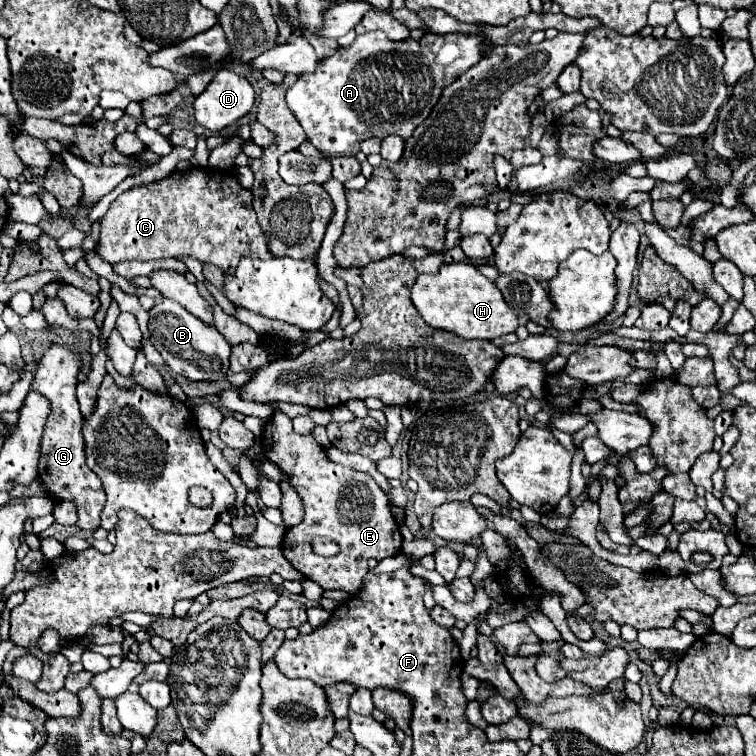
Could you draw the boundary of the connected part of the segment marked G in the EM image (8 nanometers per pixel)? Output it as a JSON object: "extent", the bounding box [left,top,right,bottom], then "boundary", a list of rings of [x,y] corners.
{"extent":[31,343,105,529],"boundary":[[[51,343],[39,361],[39,369],[35,371],[31,389],[45,395],[51,401],[51,413],[41,439],[39,479],[55,499],[75,501],[79,513],[77,525],[81,529],[97,529],[101,523],[99,515],[105,505],[105,491],[97,475],[85,463],[85,439],[81,433],[83,415],[75,397],[75,387],[79,383],[77,375],[81,373],[81,365],[81,355],[77,351],[59,343]]]}

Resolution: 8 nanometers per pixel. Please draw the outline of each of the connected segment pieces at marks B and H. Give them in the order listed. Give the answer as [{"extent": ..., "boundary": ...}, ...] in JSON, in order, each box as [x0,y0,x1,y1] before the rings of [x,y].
[{"extent":[149,299,231,381],"boundary":[[[163,299],[149,311],[149,341],[163,355],[167,365],[177,373],[193,381],[217,381],[225,379],[229,371],[231,345],[215,329],[191,315],[185,307],[171,299]]]},{"extent":[411,263,521,339],"boundary":[[[443,263],[439,273],[419,275],[411,289],[411,301],[425,323],[435,329],[451,331],[463,339],[495,339],[515,333],[521,325],[495,283],[491,283],[473,263]]]}]

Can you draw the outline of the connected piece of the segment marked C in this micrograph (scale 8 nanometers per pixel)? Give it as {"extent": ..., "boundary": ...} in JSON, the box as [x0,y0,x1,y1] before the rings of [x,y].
{"extent":[97,167,273,273],"boundary":[[[191,167],[165,179],[133,187],[121,193],[101,219],[97,253],[103,261],[149,261],[189,255],[201,263],[213,263],[225,273],[235,273],[243,257],[273,259],[265,233],[251,205],[253,195],[241,187],[233,171]]]}

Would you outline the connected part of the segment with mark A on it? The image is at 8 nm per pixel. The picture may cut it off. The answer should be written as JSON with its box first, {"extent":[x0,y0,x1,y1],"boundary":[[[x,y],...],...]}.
{"extent":[285,31,489,159],"boundary":[[[369,31],[357,35],[353,45],[339,47],[333,57],[321,59],[313,73],[299,75],[297,83],[287,91],[285,99],[305,129],[307,139],[315,145],[317,151],[323,153],[323,157],[331,159],[339,155],[355,155],[359,153],[359,143],[369,137],[383,139],[387,135],[399,135],[407,139],[415,127],[427,119],[433,105],[439,101],[441,91],[481,59],[483,43],[489,41],[479,33],[427,33],[421,41],[405,39],[395,43],[389,41],[381,31]]]}

